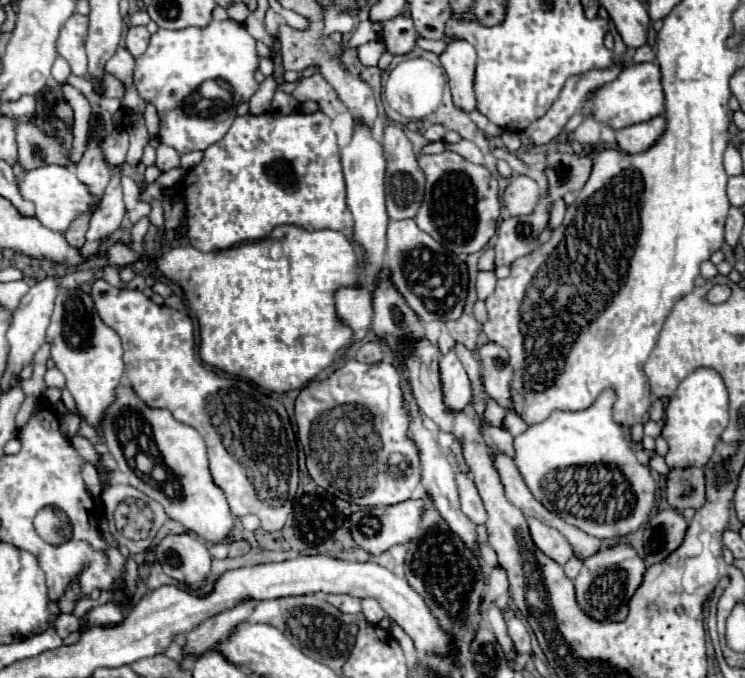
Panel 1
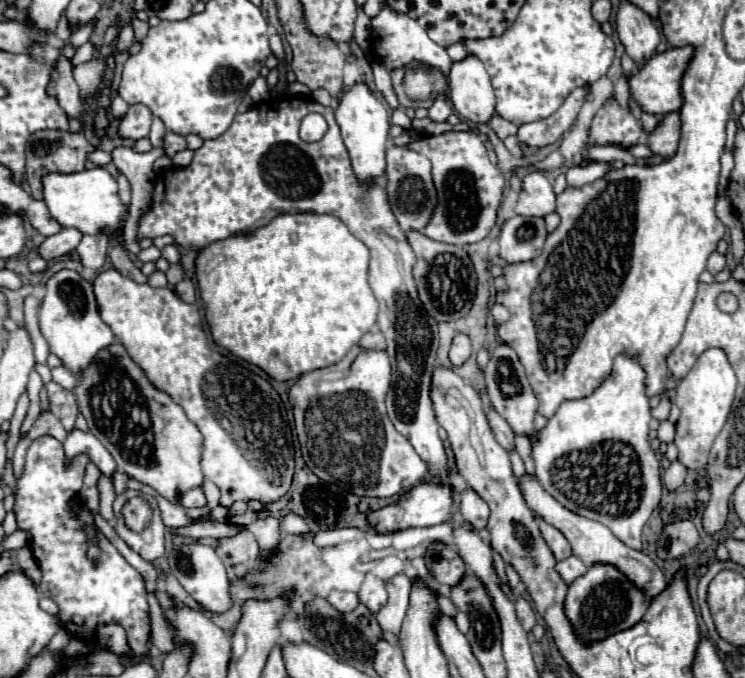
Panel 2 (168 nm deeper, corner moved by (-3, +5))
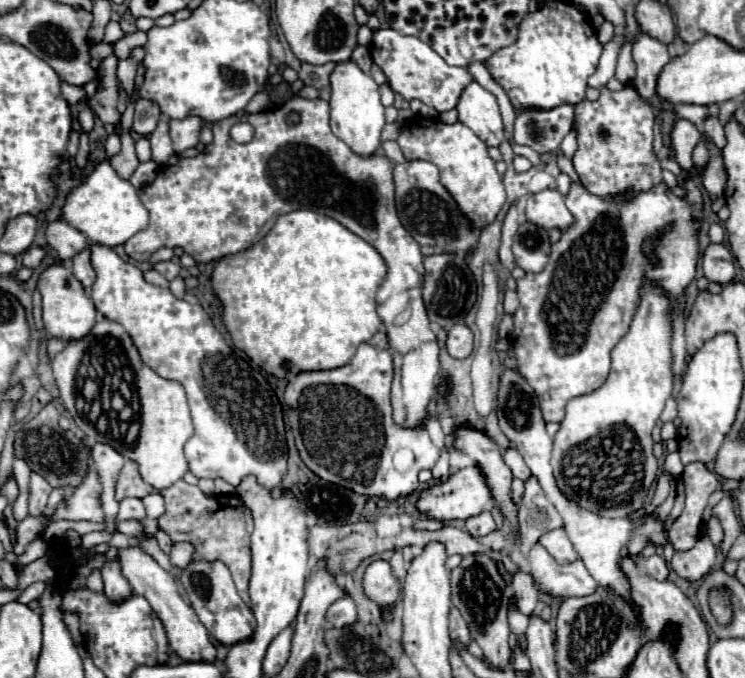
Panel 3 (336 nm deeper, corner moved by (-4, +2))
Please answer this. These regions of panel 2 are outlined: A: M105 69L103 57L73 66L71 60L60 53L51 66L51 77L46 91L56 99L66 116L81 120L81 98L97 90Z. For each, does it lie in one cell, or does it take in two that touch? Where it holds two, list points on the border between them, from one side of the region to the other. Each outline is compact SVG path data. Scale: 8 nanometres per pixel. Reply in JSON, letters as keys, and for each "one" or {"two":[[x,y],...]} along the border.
{"A":{"two":[[73,66],[73,78],[79,88],[79,95],[81,97]]}}

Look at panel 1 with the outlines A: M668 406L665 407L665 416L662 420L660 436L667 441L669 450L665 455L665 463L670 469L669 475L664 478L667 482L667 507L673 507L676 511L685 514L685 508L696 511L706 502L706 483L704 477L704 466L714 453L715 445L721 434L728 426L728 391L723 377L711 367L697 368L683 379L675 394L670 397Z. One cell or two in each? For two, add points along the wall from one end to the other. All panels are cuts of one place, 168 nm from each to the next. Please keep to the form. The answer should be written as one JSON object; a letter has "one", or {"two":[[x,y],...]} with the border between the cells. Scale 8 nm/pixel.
{"A":{"two":[[670,469],[689,466],[703,469]]}}

